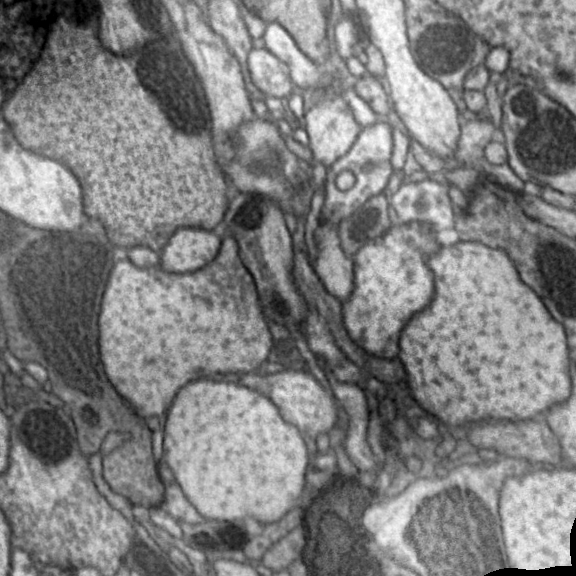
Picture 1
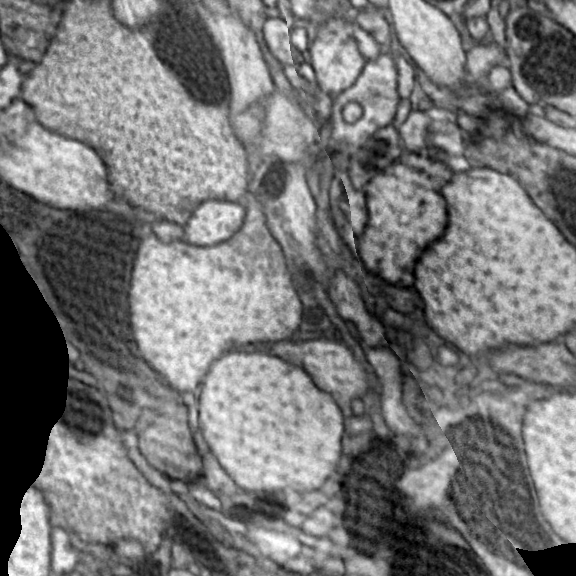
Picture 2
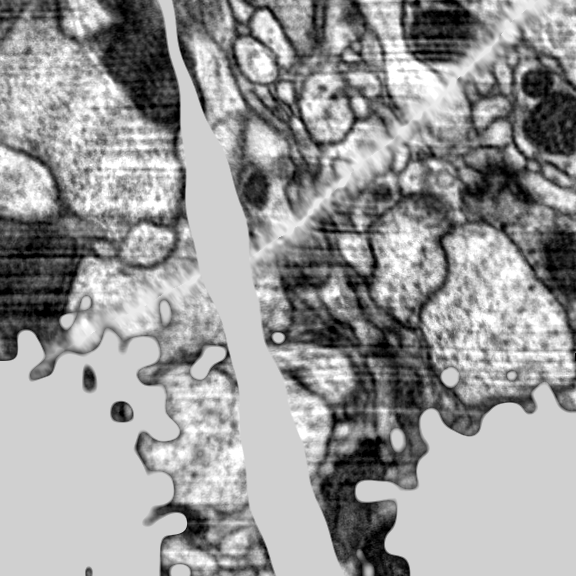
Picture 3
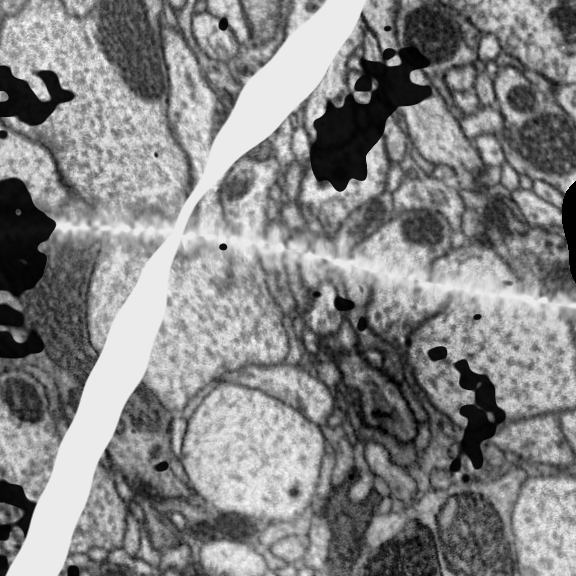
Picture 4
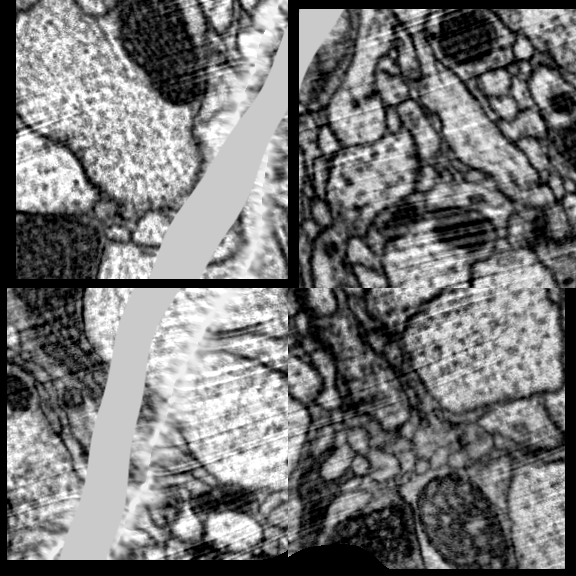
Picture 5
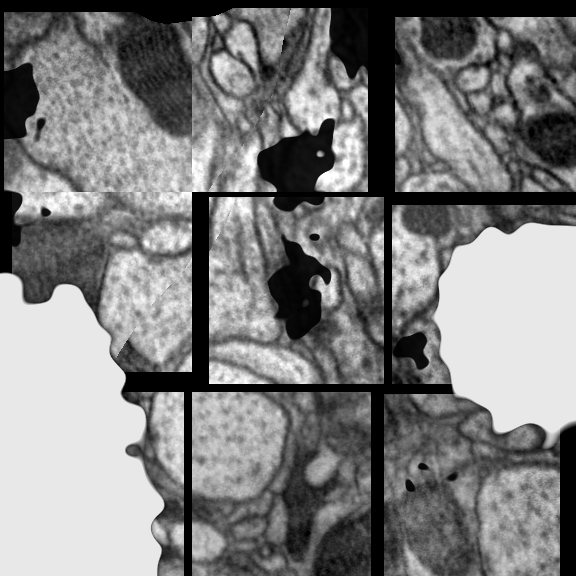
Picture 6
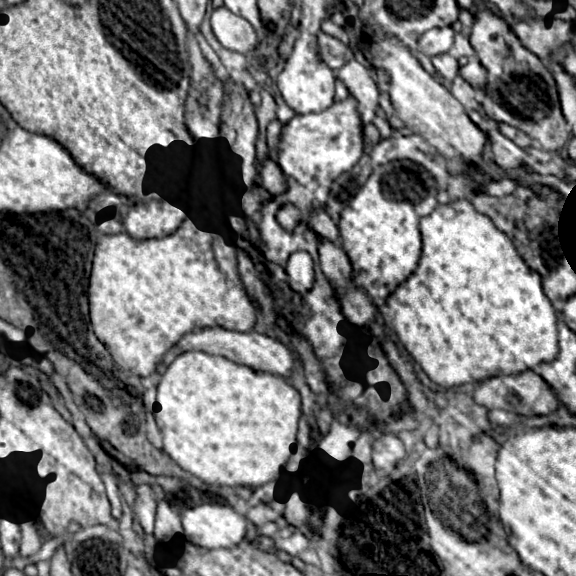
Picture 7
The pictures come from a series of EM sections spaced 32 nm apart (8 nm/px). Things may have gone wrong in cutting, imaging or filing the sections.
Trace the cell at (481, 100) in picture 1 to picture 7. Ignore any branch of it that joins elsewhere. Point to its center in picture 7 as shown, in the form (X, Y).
(446, 66)

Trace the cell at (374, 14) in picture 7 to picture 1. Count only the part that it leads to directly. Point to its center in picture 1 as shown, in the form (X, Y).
(444, 46)

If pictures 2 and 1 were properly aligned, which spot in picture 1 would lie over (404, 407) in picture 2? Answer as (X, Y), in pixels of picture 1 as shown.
(369, 444)

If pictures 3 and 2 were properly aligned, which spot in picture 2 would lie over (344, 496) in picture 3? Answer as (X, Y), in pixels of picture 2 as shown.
(364, 491)

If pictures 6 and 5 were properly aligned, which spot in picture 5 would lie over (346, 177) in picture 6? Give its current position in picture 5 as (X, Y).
(393, 192)

